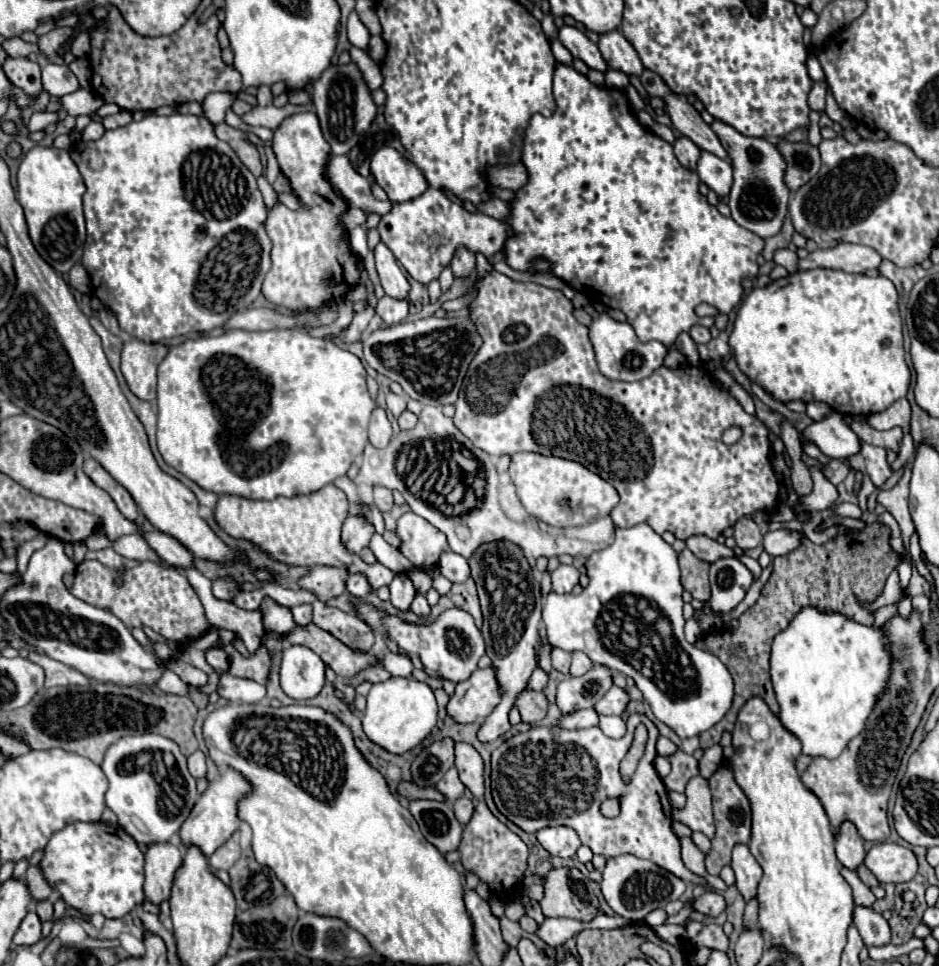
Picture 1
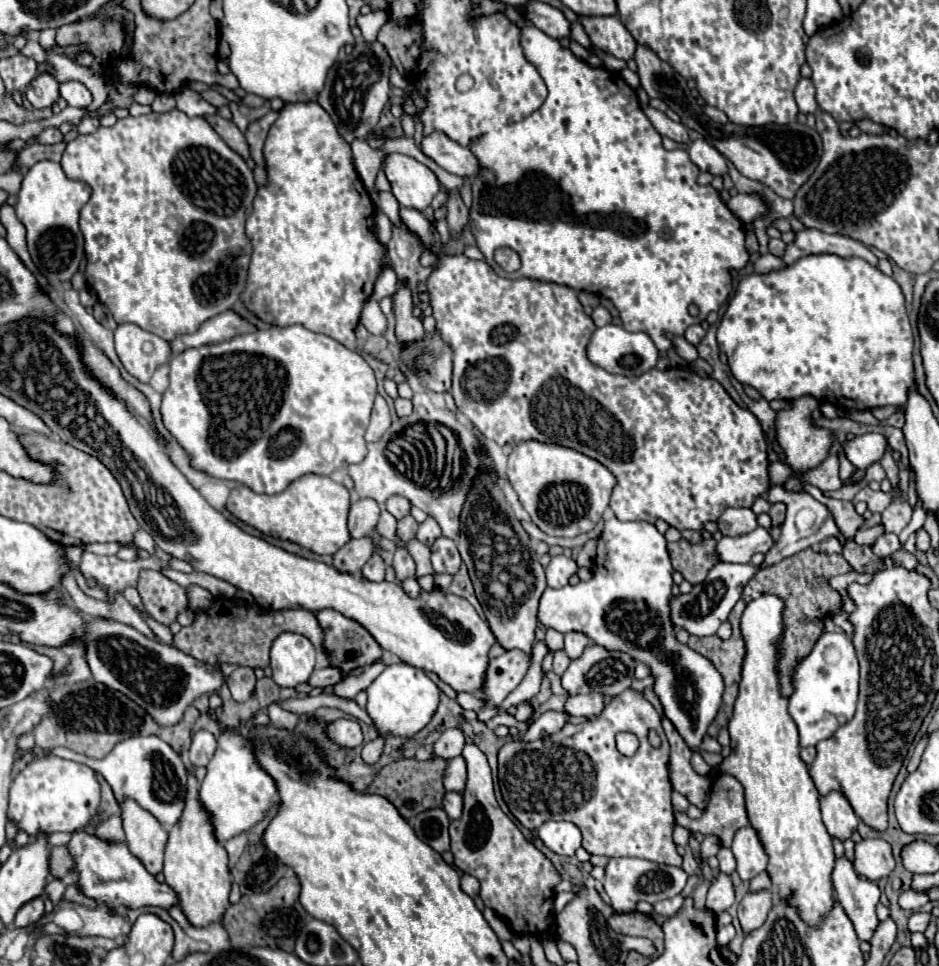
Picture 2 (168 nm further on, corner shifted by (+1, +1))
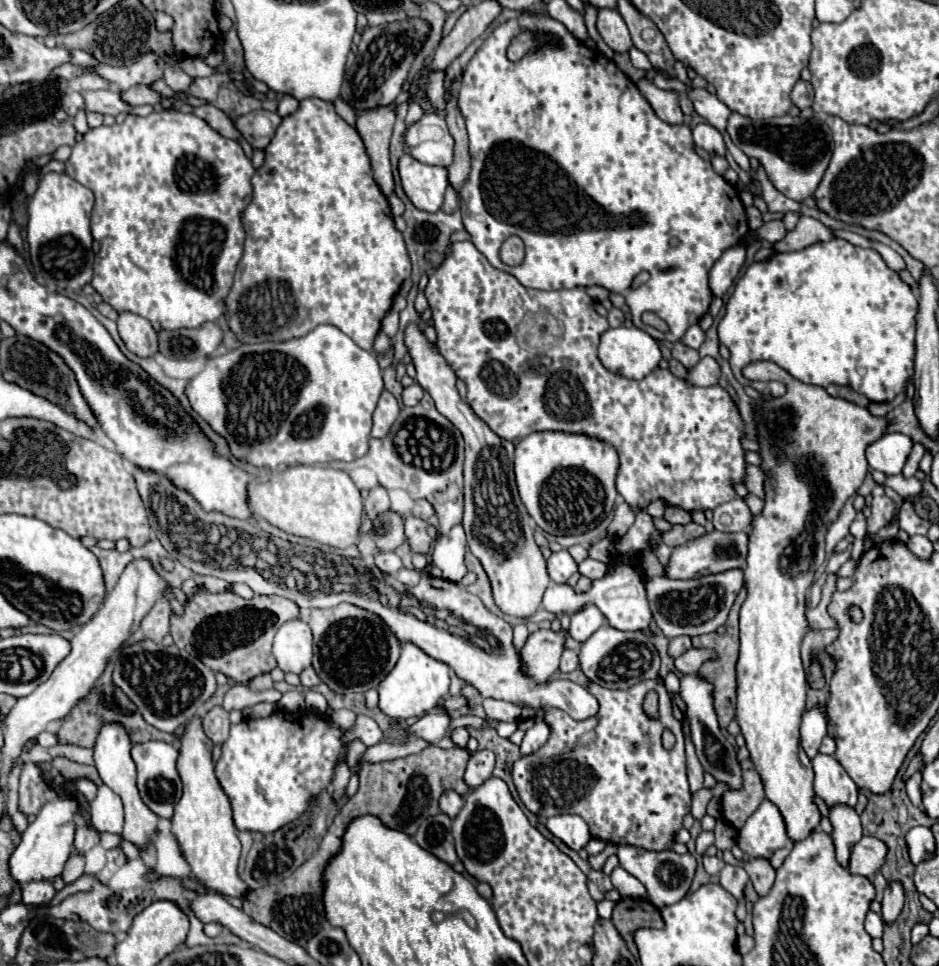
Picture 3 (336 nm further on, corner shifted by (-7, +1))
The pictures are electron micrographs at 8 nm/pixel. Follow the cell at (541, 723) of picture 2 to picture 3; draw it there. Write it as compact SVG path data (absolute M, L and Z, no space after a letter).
M536 718L536 724L526 732L522 744L520 744L520 750L522 754L532 754L536 752L546 740L548 740L548 734L552 730L548 730L548 724L542 720L542 718Z

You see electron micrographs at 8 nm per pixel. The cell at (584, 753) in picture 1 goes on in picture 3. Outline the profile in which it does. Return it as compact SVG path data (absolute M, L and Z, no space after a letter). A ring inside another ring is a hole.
M644 680L628 690L606 690L598 684L590 684L588 690L600 702L596 716L584 722L576 722L566 720L568 714L564 714L562 710L550 708L544 716L544 720L552 728L548 742L538 752L520 756L514 762L512 778L520 800L532 814L542 820L558 814L578 814L590 826L592 838L604 840L608 844L636 846L650 852L672 850L676 834L682 828L682 818L690 812L692 792L688 788L688 780L686 776L640 776L640 772L686 772L684 734L680 722L672 716L672 704L666 688L658 680ZM648 690L656 690L660 696L660 720L650 720L642 712L642 698ZM666 728L676 736L676 746L672 750L664 750L660 744L662 732Z

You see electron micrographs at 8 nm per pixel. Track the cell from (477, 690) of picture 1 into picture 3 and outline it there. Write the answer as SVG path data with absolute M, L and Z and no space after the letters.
M538 630L530 636L524 648L518 650L522 660L522 674L532 678L536 684L548 682L550 676L558 670L560 656L564 650L566 632L552 632L552 630Z

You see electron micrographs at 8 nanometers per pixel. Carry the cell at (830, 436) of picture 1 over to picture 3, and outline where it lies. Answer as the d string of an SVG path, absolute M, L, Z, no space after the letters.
M888 432L866 448L866 460L872 470L884 474L900 474L910 454L912 440L900 432Z

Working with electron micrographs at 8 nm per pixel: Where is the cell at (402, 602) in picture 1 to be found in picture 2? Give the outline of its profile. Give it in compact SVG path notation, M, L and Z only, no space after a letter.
M398 546L398 548L396 548L396 554L394 554L394 570L396 570L396 576L398 576L400 582L402 582L404 578L416 574L414 558L410 556L410 552L408 552L404 546Z

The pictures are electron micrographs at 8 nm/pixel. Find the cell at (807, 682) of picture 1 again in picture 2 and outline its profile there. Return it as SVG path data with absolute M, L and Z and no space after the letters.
M824 632L816 646L812 648L812 654L806 656L802 662L798 662L794 672L794 694L790 696L788 712L794 718L798 732L800 732L800 746L816 746L820 740L830 738L844 722L852 720L856 712L856 698L858 698L858 662L856 654L852 650L852 640L838 632Z

